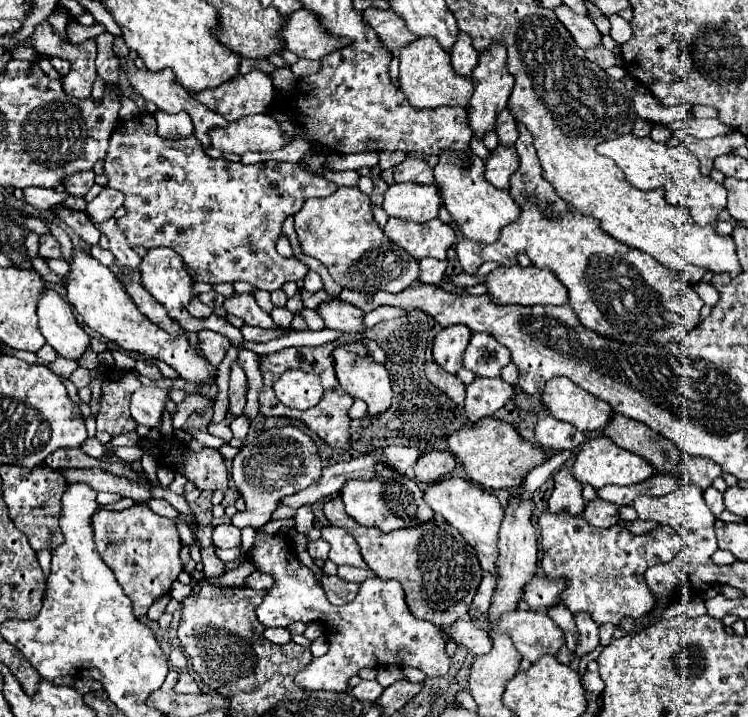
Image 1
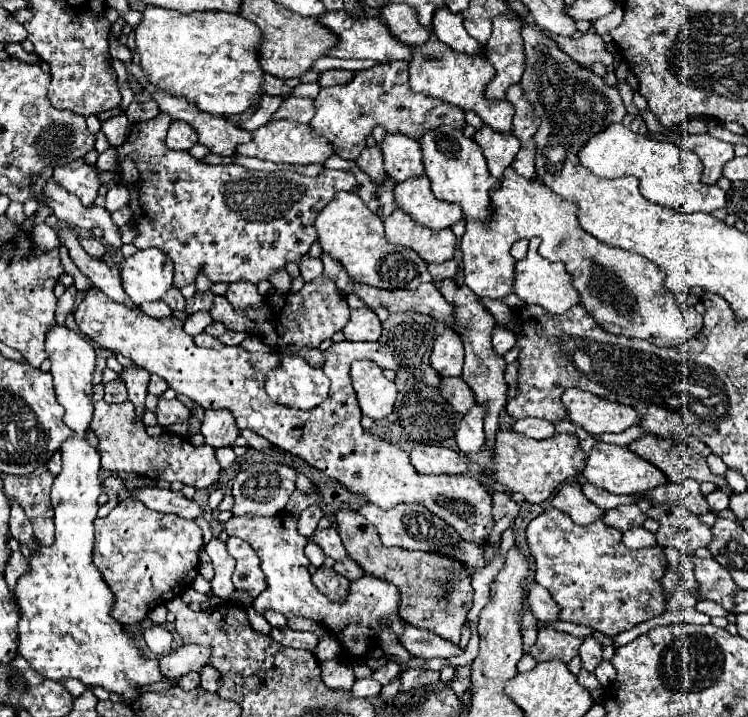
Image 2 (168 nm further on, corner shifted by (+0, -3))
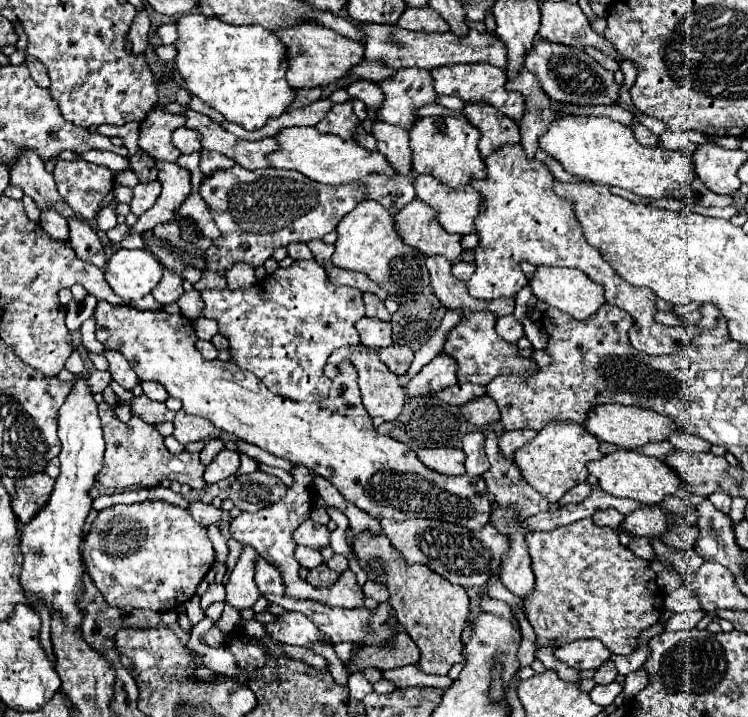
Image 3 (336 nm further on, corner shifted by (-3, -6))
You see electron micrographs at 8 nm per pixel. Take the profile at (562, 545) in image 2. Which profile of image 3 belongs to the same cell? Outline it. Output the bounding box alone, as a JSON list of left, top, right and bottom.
[524,519,664,655]

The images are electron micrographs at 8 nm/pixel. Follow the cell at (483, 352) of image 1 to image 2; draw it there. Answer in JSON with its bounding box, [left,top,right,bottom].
[493,328,515,356]

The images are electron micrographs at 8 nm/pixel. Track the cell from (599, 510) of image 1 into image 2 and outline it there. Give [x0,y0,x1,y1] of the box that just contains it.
[601,506,645,532]

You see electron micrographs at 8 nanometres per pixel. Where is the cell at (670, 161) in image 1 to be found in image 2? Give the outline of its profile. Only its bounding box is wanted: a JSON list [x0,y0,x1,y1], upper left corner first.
[579,124,725,212]

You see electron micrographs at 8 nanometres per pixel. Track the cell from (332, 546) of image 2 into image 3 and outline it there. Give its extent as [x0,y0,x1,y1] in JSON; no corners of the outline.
[294,519,330,549]

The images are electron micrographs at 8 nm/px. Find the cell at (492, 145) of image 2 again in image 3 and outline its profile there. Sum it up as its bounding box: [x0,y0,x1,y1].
[462,103,520,157]

